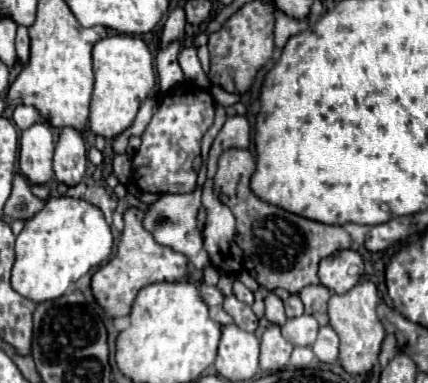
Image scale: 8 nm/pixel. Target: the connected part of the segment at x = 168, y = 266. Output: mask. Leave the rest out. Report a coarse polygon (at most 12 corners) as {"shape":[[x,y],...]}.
{"shape":[[128,209],[116,255],[92,275],[108,317],[138,291],[180,281],[188,257],[158,245],[144,211]]}

